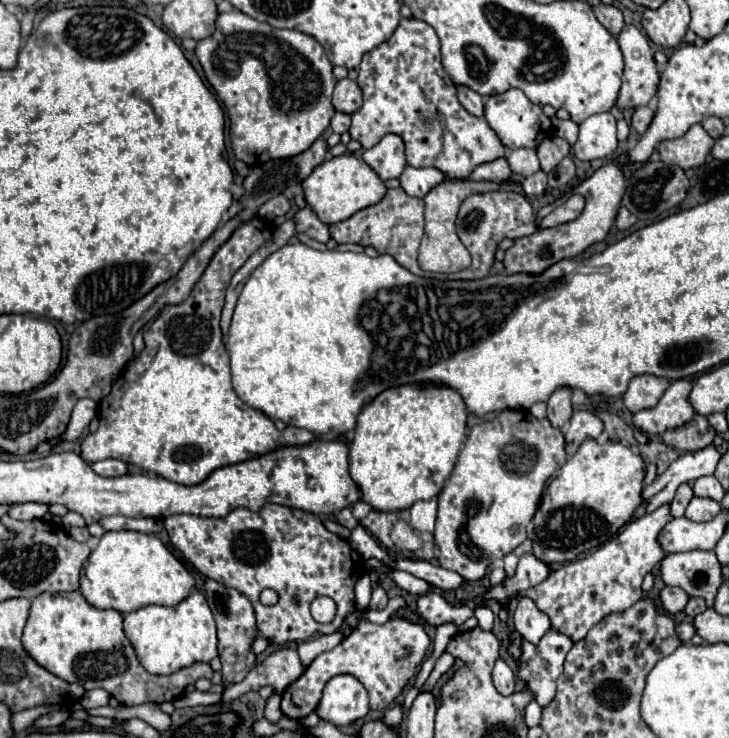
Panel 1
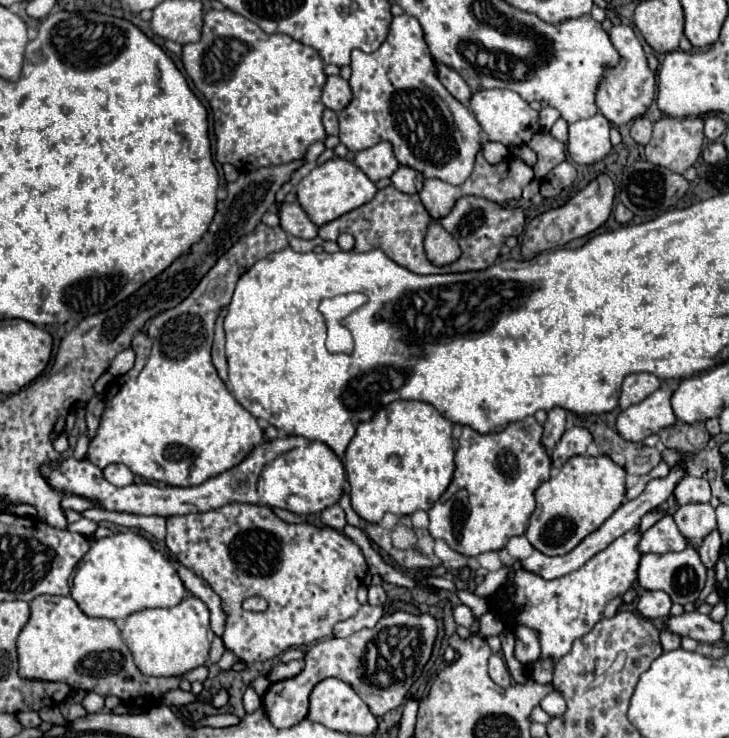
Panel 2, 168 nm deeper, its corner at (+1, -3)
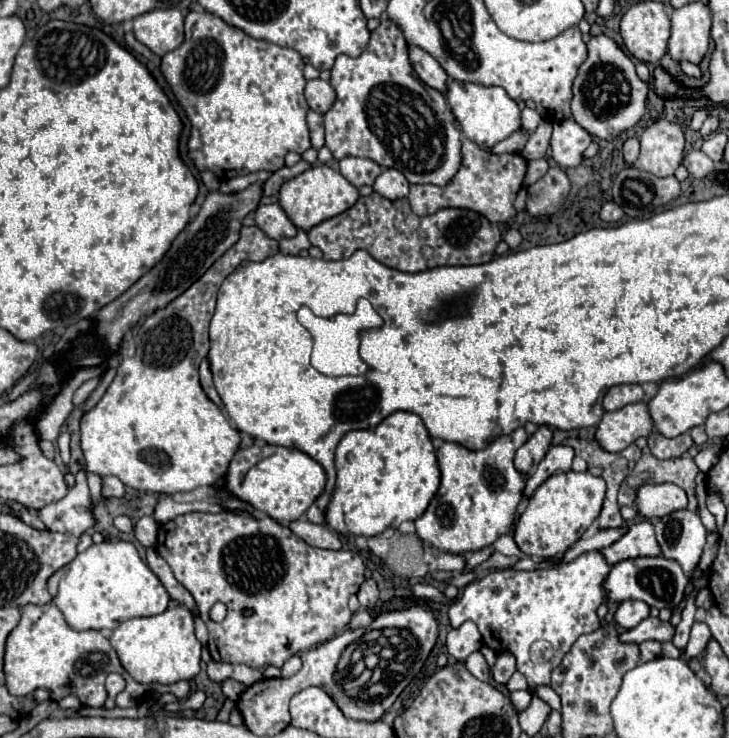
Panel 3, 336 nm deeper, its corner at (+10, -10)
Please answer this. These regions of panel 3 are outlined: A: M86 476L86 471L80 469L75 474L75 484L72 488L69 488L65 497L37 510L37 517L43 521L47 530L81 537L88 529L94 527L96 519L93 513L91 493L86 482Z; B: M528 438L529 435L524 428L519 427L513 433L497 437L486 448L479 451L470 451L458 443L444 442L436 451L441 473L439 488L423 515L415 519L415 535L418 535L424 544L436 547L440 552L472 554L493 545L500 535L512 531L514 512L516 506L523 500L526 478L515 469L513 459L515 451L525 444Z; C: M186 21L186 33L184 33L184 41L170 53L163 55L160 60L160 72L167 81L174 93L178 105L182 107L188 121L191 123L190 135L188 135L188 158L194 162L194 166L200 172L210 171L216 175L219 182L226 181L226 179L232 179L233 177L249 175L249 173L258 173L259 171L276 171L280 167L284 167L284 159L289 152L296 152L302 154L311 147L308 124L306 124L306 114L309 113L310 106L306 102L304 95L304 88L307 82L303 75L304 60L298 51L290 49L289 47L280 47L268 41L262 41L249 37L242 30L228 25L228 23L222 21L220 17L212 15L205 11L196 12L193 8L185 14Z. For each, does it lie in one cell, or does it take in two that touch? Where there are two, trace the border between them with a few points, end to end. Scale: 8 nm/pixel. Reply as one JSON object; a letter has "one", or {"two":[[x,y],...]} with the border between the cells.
{"A":"one","B":"one","C":"one"}

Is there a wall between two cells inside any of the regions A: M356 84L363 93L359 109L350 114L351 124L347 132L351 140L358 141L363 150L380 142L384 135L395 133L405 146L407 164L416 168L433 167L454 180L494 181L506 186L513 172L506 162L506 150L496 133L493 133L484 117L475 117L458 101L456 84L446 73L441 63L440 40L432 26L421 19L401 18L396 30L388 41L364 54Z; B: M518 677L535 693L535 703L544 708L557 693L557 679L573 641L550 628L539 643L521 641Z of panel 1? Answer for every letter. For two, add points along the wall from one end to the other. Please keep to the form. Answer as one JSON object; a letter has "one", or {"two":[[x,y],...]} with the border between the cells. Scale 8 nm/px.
{"A":{"two":[[504,157],[499,156],[482,162],[469,177]]},"B":"one"}

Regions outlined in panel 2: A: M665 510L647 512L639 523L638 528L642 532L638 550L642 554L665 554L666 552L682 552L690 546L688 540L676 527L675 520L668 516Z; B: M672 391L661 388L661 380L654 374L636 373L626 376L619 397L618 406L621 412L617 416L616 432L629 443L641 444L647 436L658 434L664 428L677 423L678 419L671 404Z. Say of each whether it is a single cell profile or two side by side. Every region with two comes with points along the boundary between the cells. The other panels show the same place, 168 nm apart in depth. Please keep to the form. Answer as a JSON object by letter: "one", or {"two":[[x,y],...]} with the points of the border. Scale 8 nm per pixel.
{"A":{"two":[[667,516],[663,515],[642,532]]},"B":{"two":[[660,388],[653,391],[639,403],[629,405],[621,411]]}}

